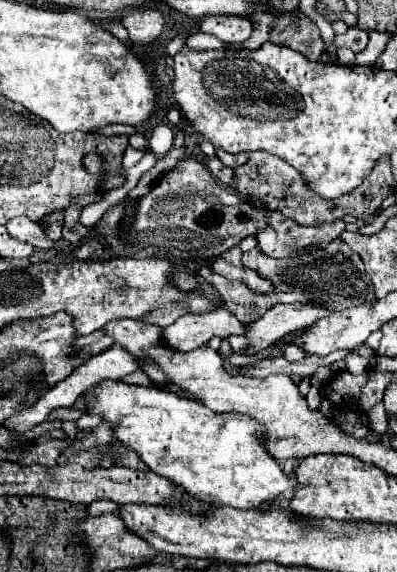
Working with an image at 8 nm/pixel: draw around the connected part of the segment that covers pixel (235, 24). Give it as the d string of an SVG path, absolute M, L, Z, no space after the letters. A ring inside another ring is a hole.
M207 16L199 30L213 34L227 44L241 44L251 34L251 20L241 16Z

